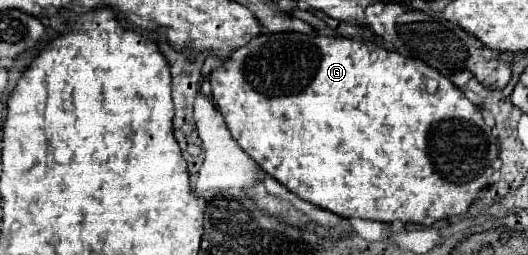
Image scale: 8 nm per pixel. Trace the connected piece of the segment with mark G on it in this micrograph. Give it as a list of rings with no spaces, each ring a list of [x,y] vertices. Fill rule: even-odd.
[[[262,33],[254,37],[242,49],[236,49],[218,69],[210,73],[212,97],[220,107],[220,113],[232,133],[234,141],[276,181],[280,181],[286,189],[290,189],[300,199],[328,209],[340,217],[352,219],[370,219],[370,221],[402,221],[402,223],[418,223],[430,227],[440,219],[448,219],[454,215],[464,215],[470,205],[478,199],[478,193],[484,191],[494,173],[494,163],[498,161],[498,143],[492,133],[492,127],[486,125],[482,117],[482,109],[474,105],[448,77],[440,75],[434,67],[424,63],[422,59],[404,57],[398,51],[386,49],[370,49],[364,41],[354,41],[346,37],[324,37],[324,35],[300,35],[300,33]],[[428,79],[438,81],[436,93],[426,89]]]

